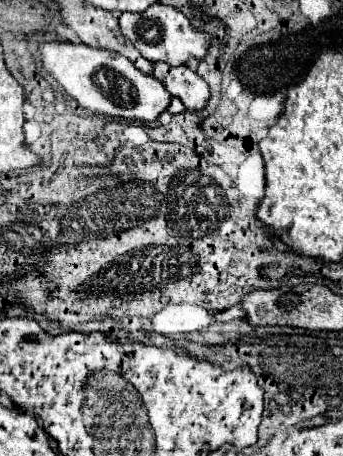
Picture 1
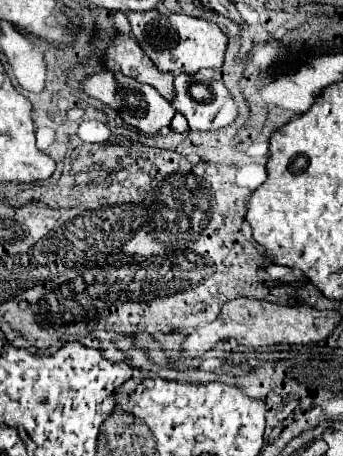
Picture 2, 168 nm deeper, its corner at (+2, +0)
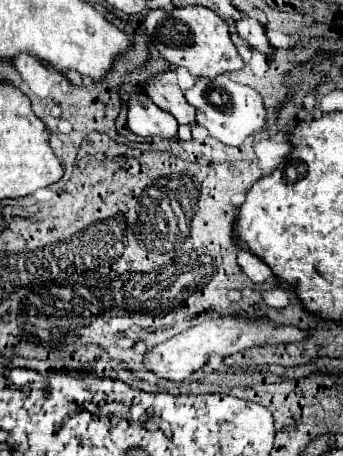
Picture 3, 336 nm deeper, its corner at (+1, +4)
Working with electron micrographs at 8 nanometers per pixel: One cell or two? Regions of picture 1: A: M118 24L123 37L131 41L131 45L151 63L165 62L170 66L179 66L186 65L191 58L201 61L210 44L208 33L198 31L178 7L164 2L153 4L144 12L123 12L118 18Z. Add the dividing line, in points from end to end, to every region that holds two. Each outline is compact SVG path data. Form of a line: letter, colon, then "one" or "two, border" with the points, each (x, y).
A: one

